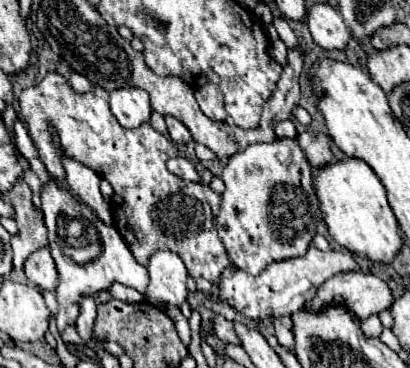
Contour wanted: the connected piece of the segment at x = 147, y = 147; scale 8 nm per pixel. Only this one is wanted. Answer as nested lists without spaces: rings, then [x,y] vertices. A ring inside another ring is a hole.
[[[49,73],[39,85],[23,89],[19,105],[21,117],[27,121],[27,131],[51,177],[63,181],[61,155],[67,155],[91,167],[111,183],[113,199],[109,207],[115,229],[137,263],[145,265],[155,251],[167,249],[183,259],[193,279],[205,277],[211,283],[219,281],[223,269],[231,265],[215,231],[221,197],[209,185],[183,181],[167,171],[167,159],[177,157],[177,147],[171,139],[157,133],[149,123],[137,129],[121,127],[109,109],[109,93],[105,89],[93,87],[87,93],[75,93],[69,81],[59,73]],[[49,123],[55,125],[63,151],[53,147]]]

